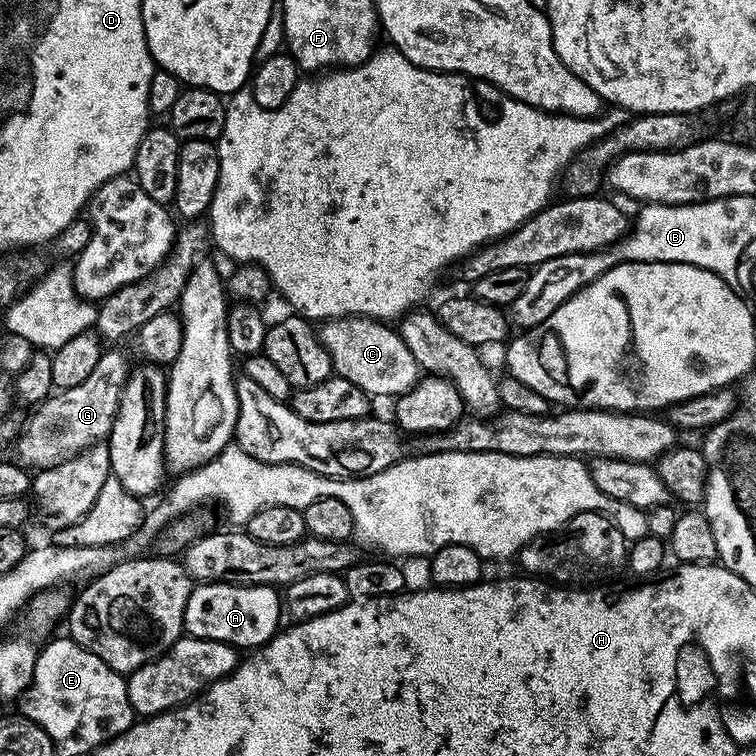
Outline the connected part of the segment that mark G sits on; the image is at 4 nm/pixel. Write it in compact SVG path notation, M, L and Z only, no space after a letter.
M105 350L86 382L78 382L78 386L70 386L49 396L22 424L14 441L15 463L29 470L58 466L63 460L107 441L120 405L120 391L128 380L129 371L130 364L124 361L122 353Z

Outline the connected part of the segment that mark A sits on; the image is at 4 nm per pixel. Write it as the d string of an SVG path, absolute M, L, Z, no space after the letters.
M200 582L193 587L190 602L186 602L184 630L190 636L226 642L240 650L255 650L276 635L281 627L280 616L282 596L270 586Z

